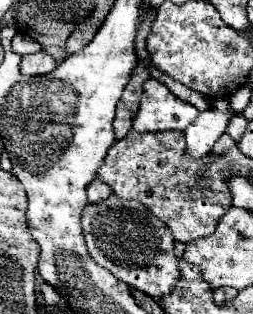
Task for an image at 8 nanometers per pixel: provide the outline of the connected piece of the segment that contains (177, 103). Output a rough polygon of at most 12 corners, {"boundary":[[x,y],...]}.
{"boundary":[[148,78],[132,130],[186,130],[198,110]]}

